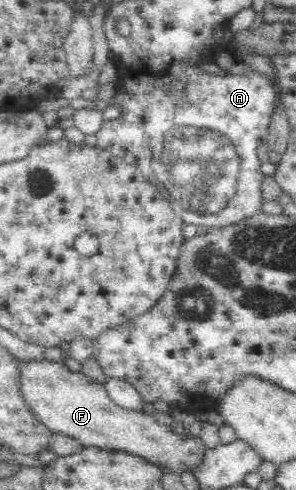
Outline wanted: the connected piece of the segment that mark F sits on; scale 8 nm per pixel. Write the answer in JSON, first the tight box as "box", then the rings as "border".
{"box":[18,359,205,474],"border":[[[30,359],[18,362],[21,366],[21,396],[34,417],[52,433],[74,438],[84,447],[98,447],[126,451],[169,468],[175,474],[183,470],[197,470],[204,458],[205,444],[199,436],[176,437],[168,427],[154,421],[152,415],[142,411],[127,410],[113,403],[103,384],[93,381],[82,372],[71,372],[63,361]]]}

